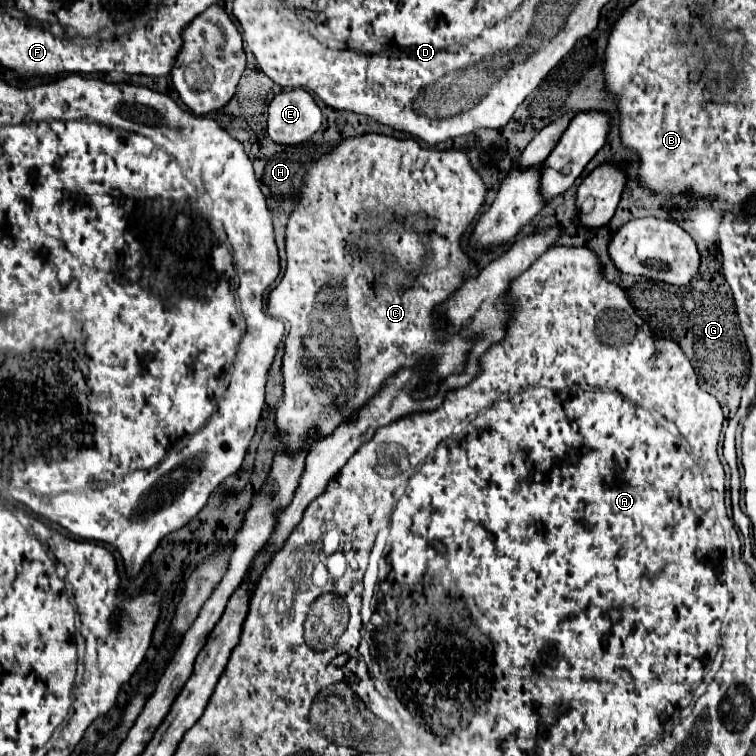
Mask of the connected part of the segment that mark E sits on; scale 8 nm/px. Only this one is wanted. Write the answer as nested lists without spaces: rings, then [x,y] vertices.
[[[295,88],[277,94],[267,112],[267,134],[277,144],[301,144],[311,138],[321,126],[323,114],[315,98]]]

